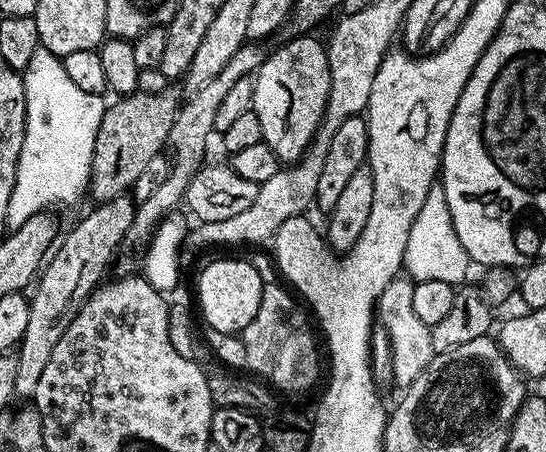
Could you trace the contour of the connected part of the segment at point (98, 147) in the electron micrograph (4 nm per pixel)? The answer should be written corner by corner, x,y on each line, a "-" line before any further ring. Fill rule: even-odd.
169,84
161,92
127,94
118,97
114,106
113,103
106,105
95,136
95,152
87,187
88,197
93,197
94,203
106,202
132,191
135,180
139,180
149,161
166,149
171,124
175,124
177,110
183,101
182,91
177,91
174,86

